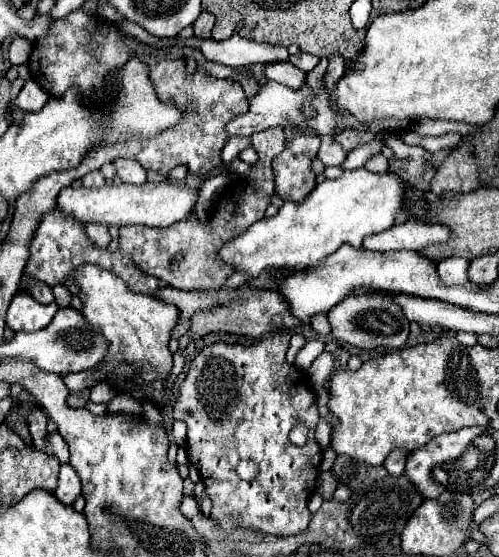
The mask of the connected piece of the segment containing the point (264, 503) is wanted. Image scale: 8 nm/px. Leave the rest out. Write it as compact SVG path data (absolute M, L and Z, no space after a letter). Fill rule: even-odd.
M274 334L266 340L254 342L250 346L240 344L212 344L206 346L190 364L190 370L180 386L178 398L174 402L174 418L186 422L188 426L188 458L200 470L206 492L212 500L212 518L222 522L228 518L230 522L252 528L262 534L274 536L292 536L308 528L310 510L308 500L316 490L316 480L320 474L322 448L314 438L314 428L318 422L316 396L306 380L306 372L290 366L286 362L286 350L290 344L290 334ZM300 418L308 430L306 446L294 446L288 440L288 432ZM242 458L262 458L262 468L256 480L242 482L236 474L236 464Z

